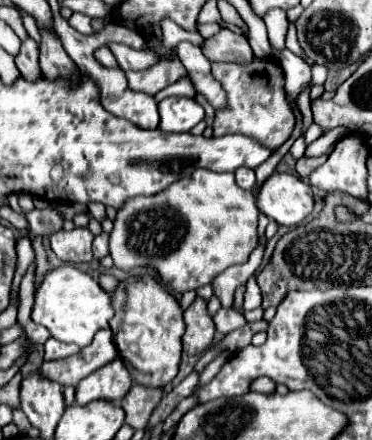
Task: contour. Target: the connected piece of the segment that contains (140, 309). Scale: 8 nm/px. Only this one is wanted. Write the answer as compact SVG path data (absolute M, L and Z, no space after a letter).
M137 277L121 281L113 295L115 317L109 321L115 333L115 345L123 359L133 383L165 389L179 371L181 361L181 335L185 331L183 311L177 299L165 291L153 277Z

